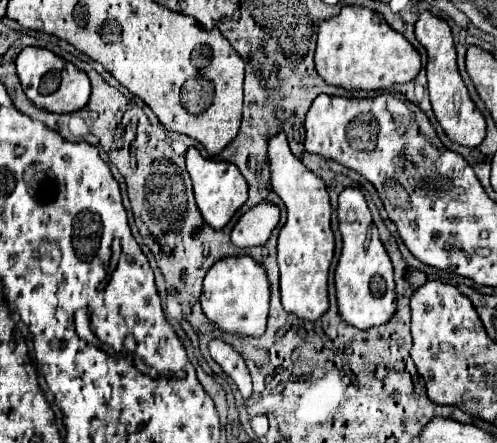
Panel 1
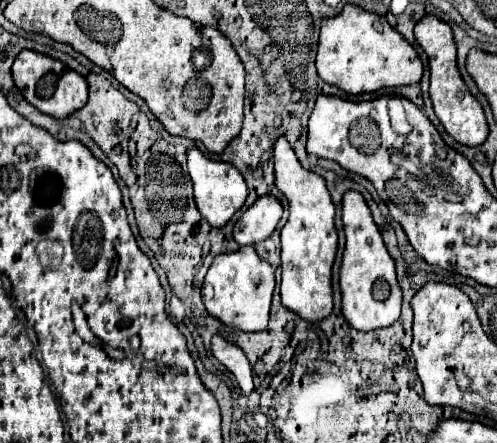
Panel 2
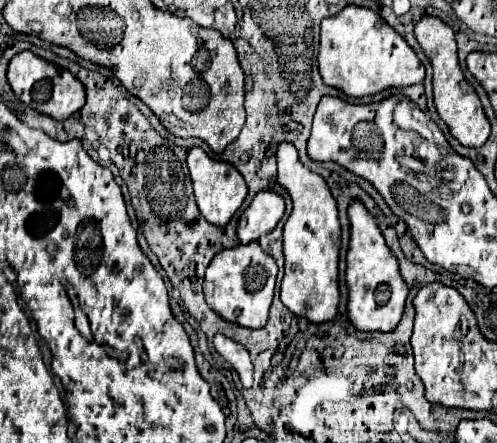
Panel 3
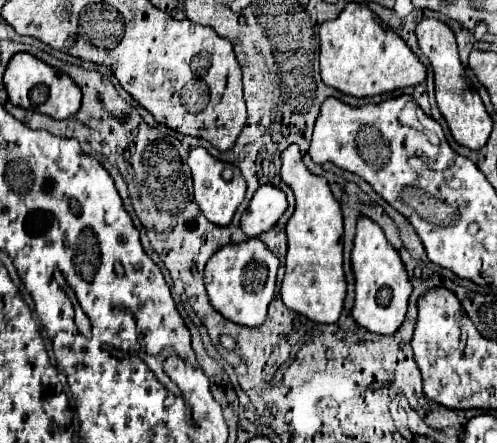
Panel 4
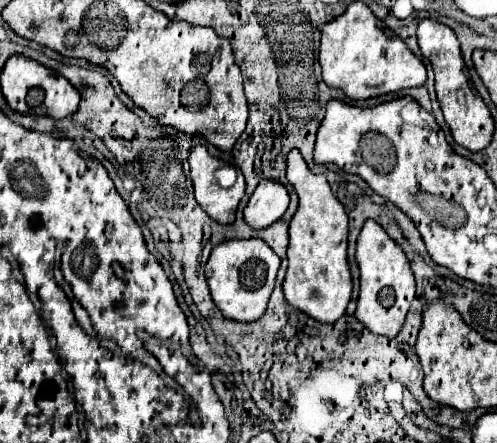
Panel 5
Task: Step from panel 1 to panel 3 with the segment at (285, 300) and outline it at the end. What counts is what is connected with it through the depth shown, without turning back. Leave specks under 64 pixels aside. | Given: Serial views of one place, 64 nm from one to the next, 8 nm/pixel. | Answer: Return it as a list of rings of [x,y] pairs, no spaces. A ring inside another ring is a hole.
[[[282,142],[276,152],[278,158],[278,184],[286,188],[286,192],[292,198],[292,214],[284,224],[284,260],[286,260],[286,272],[282,278],[282,288],[280,288],[280,298],[288,306],[290,312],[296,316],[304,316],[310,322],[328,322],[336,316],[338,308],[338,286],[336,286],[336,276],[338,276],[338,252],[340,252],[340,222],[338,222],[338,208],[336,200],[332,198],[326,180],[308,168],[302,166],[298,160],[296,148],[290,142]]]

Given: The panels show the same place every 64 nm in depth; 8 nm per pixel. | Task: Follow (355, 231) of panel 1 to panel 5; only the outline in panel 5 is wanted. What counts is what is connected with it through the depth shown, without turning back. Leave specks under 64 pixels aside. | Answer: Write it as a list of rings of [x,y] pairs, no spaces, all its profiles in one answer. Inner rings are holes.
[[[366,220],[362,226],[362,232],[356,242],[356,262],[360,268],[360,294],[358,294],[356,318],[370,332],[394,338],[404,324],[404,318],[416,292],[410,262],[404,256],[402,248],[394,240],[390,240],[384,228],[374,220]]]

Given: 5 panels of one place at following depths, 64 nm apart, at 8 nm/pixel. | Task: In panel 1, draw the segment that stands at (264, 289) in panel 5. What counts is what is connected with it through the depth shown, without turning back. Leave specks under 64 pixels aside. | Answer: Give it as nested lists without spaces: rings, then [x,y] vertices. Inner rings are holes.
[[[230,256],[218,260],[204,278],[204,290],[200,296],[202,310],[206,318],[228,334],[238,336],[260,336],[266,330],[268,318],[268,298],[270,286],[266,278],[266,270],[256,264],[250,256]]]

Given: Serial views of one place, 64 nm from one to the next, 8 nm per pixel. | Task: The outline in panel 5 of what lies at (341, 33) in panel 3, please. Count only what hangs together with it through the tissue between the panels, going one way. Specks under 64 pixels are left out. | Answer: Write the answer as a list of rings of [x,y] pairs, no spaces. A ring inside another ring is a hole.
[[[364,2],[348,4],[342,16],[322,26],[318,58],[324,82],[332,88],[340,88],[352,100],[366,100],[414,88],[426,80],[426,66],[422,60],[416,58],[408,46],[390,32]]]

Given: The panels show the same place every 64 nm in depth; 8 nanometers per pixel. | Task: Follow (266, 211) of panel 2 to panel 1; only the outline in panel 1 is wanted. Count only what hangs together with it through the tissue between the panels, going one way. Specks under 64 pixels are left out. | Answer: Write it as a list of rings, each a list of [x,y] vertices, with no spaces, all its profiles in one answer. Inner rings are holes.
[[[264,202],[256,208],[250,208],[246,214],[240,216],[232,230],[232,244],[238,248],[262,246],[270,238],[272,230],[280,220],[280,208]]]

